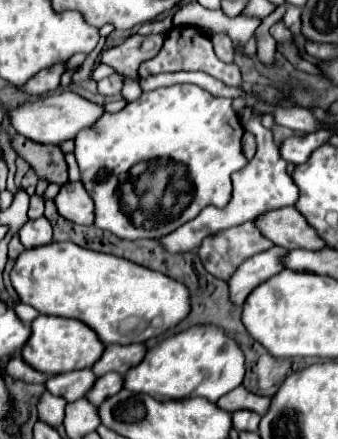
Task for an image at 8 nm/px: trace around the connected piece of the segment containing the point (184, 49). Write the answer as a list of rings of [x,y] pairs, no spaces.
[[[177,26],[177,28],[171,28],[165,36],[165,42],[159,50],[159,54],[151,60],[145,60],[141,64],[141,70],[139,70],[139,76],[153,76],[153,74],[161,74],[161,72],[179,72],[179,70],[201,70],[221,82],[225,82],[227,86],[233,86],[233,88],[241,88],[241,72],[237,68],[237,64],[225,64],[217,58],[215,50],[213,50],[213,42],[211,38],[199,30],[197,26]]]

